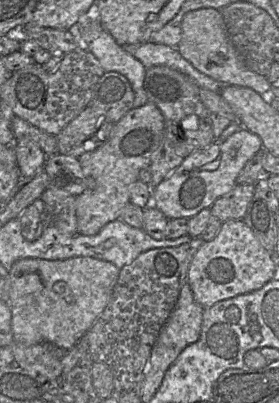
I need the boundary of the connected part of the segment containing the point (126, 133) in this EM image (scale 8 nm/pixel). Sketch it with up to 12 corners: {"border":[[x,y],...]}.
{"border":[[148,101],[78,157],[95,181],[75,199],[78,234],[120,219],[163,139]]}

